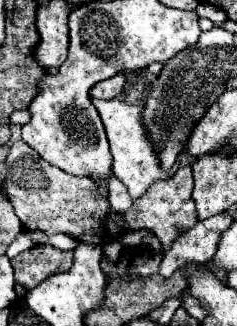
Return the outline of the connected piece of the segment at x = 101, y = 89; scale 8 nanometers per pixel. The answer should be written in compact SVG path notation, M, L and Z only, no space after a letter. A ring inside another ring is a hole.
M117 74L113 78L97 82L89 94L91 94L91 98L109 100L109 98L117 98L123 92L123 86L125 86L125 74Z

